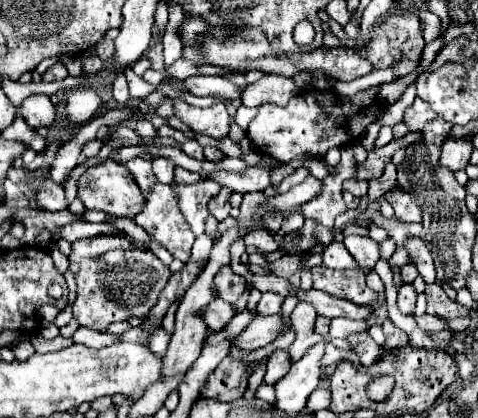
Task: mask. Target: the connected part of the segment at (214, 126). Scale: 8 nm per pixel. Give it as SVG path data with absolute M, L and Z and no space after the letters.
M175 101L175 117L179 117L189 129L195 129L195 133L205 133L213 139L223 139L229 133L229 113L223 103L201 109Z

